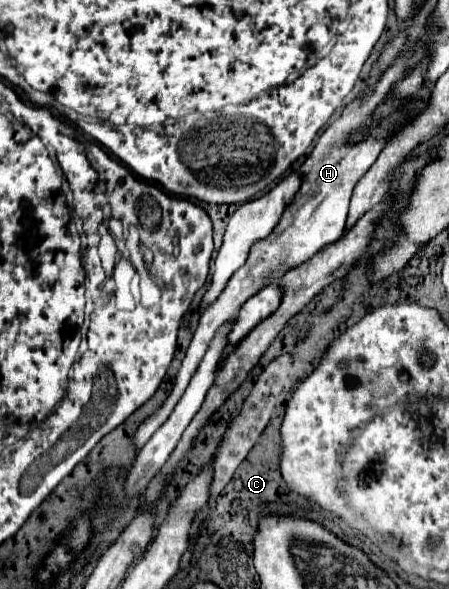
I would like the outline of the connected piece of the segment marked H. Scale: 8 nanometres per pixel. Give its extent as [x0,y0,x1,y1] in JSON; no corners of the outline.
[136,48,424,452]

